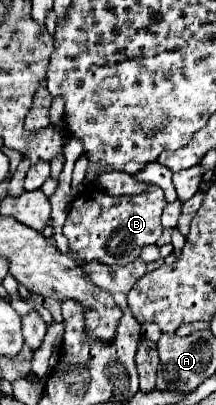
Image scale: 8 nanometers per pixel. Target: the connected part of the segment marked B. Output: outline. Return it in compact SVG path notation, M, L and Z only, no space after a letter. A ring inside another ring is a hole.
M159 186L139 196L109 196L89 194L79 196L71 202L63 234L67 236L69 250L77 254L81 262L99 262L107 266L125 266L141 256L143 246L157 244L161 238L161 212L165 208L165 196ZM91 196L91 198L89 198Z

